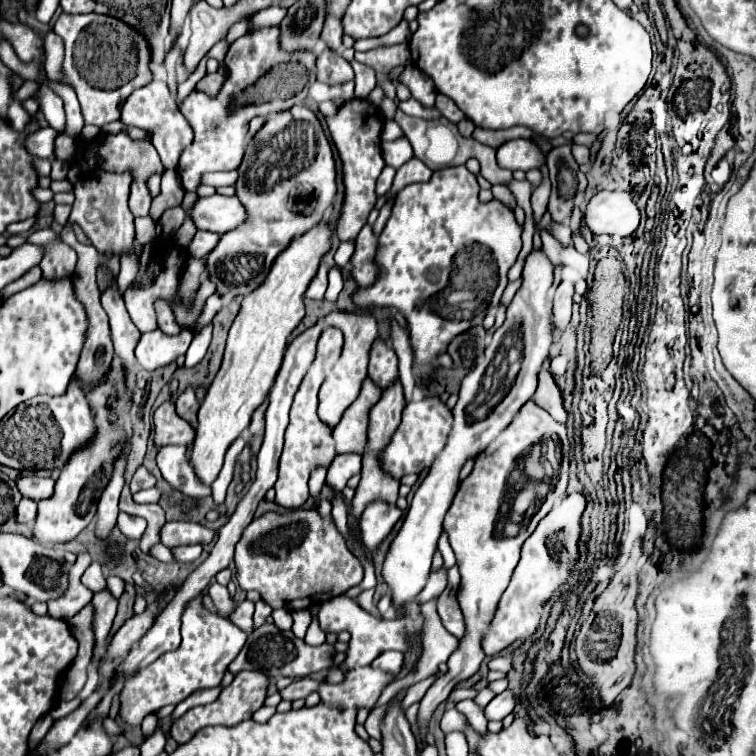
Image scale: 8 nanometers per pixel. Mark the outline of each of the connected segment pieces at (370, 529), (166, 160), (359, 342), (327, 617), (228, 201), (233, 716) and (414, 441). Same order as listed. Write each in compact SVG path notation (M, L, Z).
M375 501L375 503L367 505L359 519L363 545L369 551L377 551L377 545L389 535L389 531L401 519L401 515L403 515L403 511L395 503Z
M166 73L165 77L164 75L156 76L147 87L143 87L143 89L129 95L127 103L121 109L121 123L133 125L133 127L143 127L145 131L149 131L153 147L157 149L163 166L167 169L176 169L183 149L193 139L193 131L191 131L191 125L187 123L187 119L177 109L177 101L169 93Z
M335 311L321 319L321 327L339 327L343 331L347 359L369 359L371 343L377 339L377 323L371 313Z
M339 595L339 597L325 601L317 611L317 621L319 621L319 627L323 629L323 633L341 633L341 631L351 633L351 641L345 651L345 661L341 665L337 665L341 671L371 665L371 661L375 657L379 657L383 651L389 651L389 649L409 651L407 635L409 633L421 635L421 627L423 627L423 615L419 615L415 619L409 619L409 617L407 619L383 619L383 617L371 615L369 611L361 609L357 605L357 601L347 595Z
M225 195L197 197L197 201L191 207L191 219L195 227L219 235L241 225L245 217L247 213L237 197L225 197Z
M239 671L233 679L233 683L229 687L225 687L219 695L217 701L209 703L209 705L201 705L201 707L193 707L189 709L183 717L175 719L171 725L171 737L177 743L187 743L199 729L209 727L209 725L237 725L245 719L251 719L251 715L263 705L265 701L265 693L267 693L267 685L269 679L259 673L259 671Z
M427 397L427 399L421 399L419 403L415 403L415 401L407 403L397 431L393 433L389 445L379 455L381 469L387 475L391 475L393 479L401 479L403 475L421 473L423 469L429 469L433 465L435 457L443 451L451 425L453 425L451 409L439 397L435 397L435 399Z

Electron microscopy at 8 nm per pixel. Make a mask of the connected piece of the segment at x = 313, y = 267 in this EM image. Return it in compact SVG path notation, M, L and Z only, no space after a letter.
M317 225L305 235L293 239L293 243L273 263L263 285L243 299L243 307L229 329L223 365L199 407L199 429L191 463L203 485L211 485L217 479L225 451L249 427L253 411L267 399L281 367L287 339L305 315L303 295L311 277L315 277L323 255L329 251L331 235L331 227Z

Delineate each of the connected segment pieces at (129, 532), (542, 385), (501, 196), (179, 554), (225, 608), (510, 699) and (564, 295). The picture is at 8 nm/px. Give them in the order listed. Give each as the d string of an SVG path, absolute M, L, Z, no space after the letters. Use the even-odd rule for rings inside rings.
M121 511L119 517L117 517L117 527L127 539L139 541L143 531L145 531L145 527L147 527L147 521L141 519L141 517L133 517L133 515L127 515L127 513Z
M539 371L539 387L533 395L535 405L543 407L553 419L557 419L559 423L567 421L567 411L563 409L563 399L561 399L561 389L555 385L553 377L549 371Z
M493 185L493 195L497 197L497 201L501 201L505 207L509 207L509 209L515 209L515 197L511 195L511 191L509 189L505 189L503 185Z
M187 545L187 547L175 547L171 549L175 561L195 561L201 555L201 545Z
M213 583L209 587L209 597L211 597L211 601L213 601L213 605L215 605L215 609L219 611L221 617L229 617L235 611L235 607L237 607L237 603L229 595L227 587L221 587L217 583Z
M509 689L499 693L499 695L495 695L491 699L491 703L485 707L487 721L501 721L501 719L505 719L513 711L515 701L517 701L517 697Z
M563 283L557 287L553 297L553 323L555 329L563 331L571 321L571 305L573 305L573 283Z

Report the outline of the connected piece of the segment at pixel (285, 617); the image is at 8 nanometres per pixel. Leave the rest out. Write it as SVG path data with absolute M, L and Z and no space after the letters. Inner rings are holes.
M277 609L277 611L273 611L271 615L273 615L273 619L275 619L275 625L277 625L279 629L283 629L283 631L291 629L291 625L293 625L293 619L291 619L291 613L289 613L289 611L285 611L285 609Z

